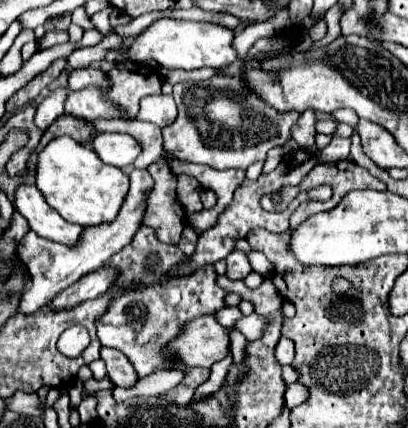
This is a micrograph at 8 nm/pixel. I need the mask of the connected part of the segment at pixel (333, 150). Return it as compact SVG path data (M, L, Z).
M335 139L331 141L327 147L315 153L319 163L335 163L335 161L343 161L349 157L349 139Z

